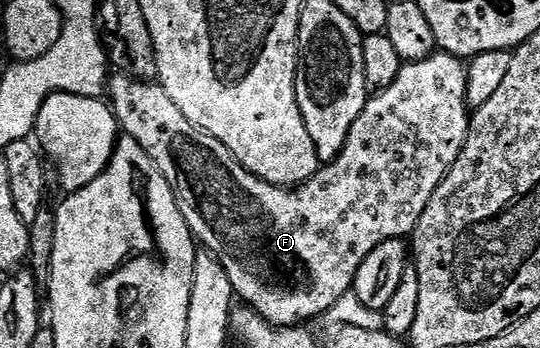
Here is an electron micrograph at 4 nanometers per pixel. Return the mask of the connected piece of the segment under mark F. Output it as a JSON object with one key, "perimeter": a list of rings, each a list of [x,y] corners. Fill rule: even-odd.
{"perimeter":[[[439,51],[433,56],[423,60],[411,60],[403,63],[400,74],[396,74],[396,82],[392,86],[375,91],[367,99],[364,110],[356,122],[352,122],[352,130],[344,142],[344,150],[335,160],[329,161],[325,166],[319,167],[318,172],[311,180],[293,188],[279,188],[276,184],[269,184],[260,179],[259,176],[253,176],[248,169],[242,167],[235,160],[231,152],[221,144],[216,138],[209,136],[207,132],[200,131],[195,124],[188,122],[184,114],[180,114],[180,106],[168,98],[168,94],[162,89],[162,85],[157,82],[147,82],[144,80],[134,80],[130,76],[114,74],[108,80],[108,103],[114,110],[114,116],[118,119],[119,129],[125,135],[136,138],[140,146],[154,160],[156,167],[166,175],[170,185],[174,188],[174,197],[178,200],[180,214],[188,222],[191,232],[194,233],[197,243],[205,251],[210,252],[224,266],[228,278],[232,282],[237,299],[243,305],[249,306],[253,311],[262,317],[263,321],[270,326],[298,326],[301,320],[310,320],[313,316],[322,316],[329,313],[354,287],[354,279],[368,254],[376,250],[389,240],[400,240],[409,237],[413,233],[414,227],[420,222],[420,214],[428,206],[432,194],[436,194],[436,186],[448,174],[448,170],[456,162],[460,150],[466,141],[466,135],[470,129],[471,109],[466,103],[466,74],[468,68],[459,57],[450,55],[449,52]]]}

